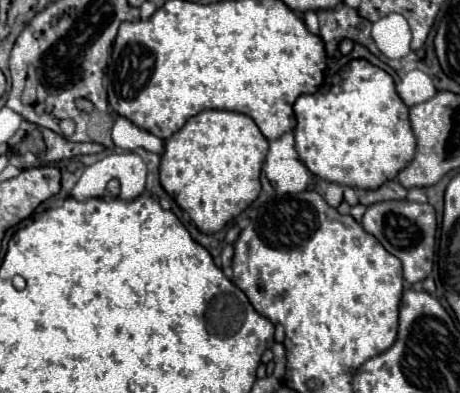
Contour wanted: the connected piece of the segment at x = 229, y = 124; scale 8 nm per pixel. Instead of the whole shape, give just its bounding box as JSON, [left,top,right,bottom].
[160,110,268,232]

